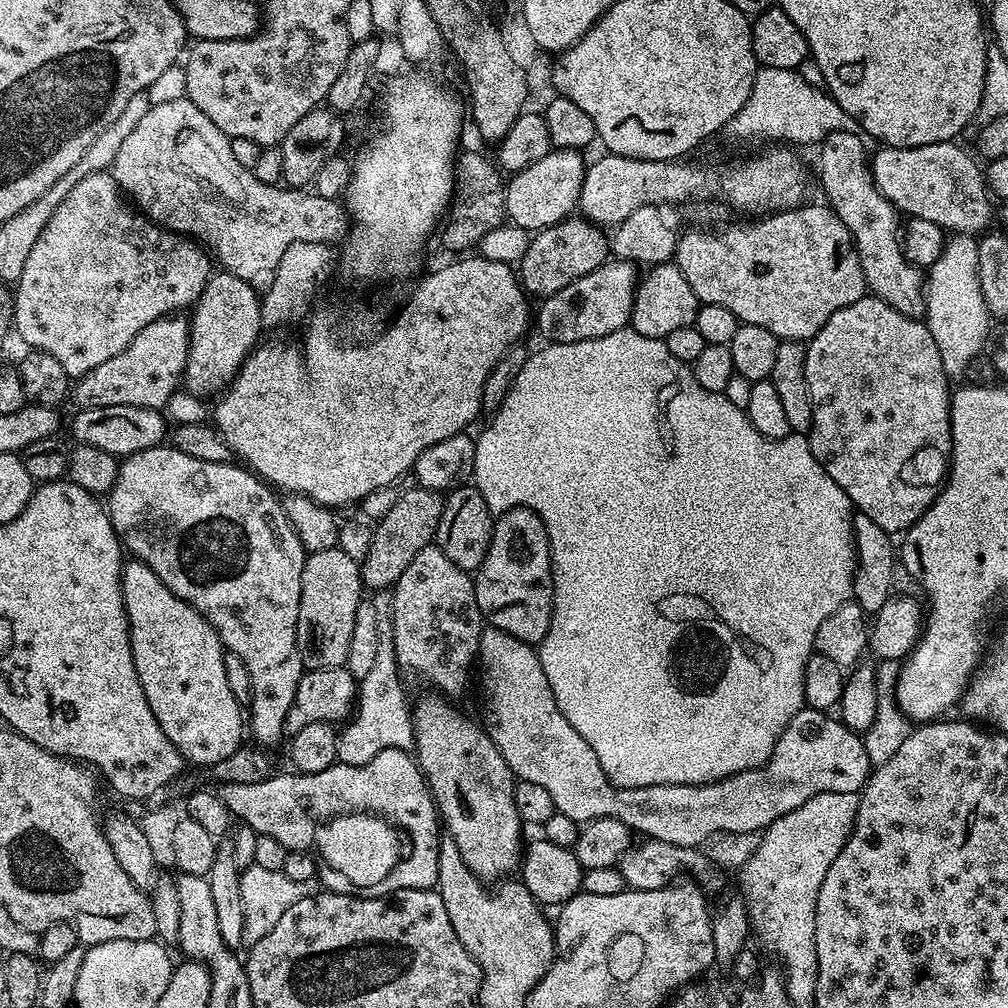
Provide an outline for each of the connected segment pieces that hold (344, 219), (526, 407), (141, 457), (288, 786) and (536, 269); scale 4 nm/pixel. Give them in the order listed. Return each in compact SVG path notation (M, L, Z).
M186 98L178 102L153 104L152 108L146 114L146 118L142 118L142 122L138 122L138 126L134 126L133 132L126 137L126 142L122 142L122 146L118 150L118 158L114 158L110 171L113 178L116 179L116 185L120 188L120 191L149 220L154 221L162 228L167 228L170 232L178 232L181 236L187 236L199 242L205 249L211 250L214 256L214 251L216 251L217 257L215 256L215 259L218 261L218 264L218 259L220 259L219 267L223 271L234 274L246 282L250 282L250 286L257 290L267 290L271 286L271 283L274 282L275 271L278 270L278 262L282 259L282 254L294 242L301 240L302 242L316 242L336 246L347 237L350 231L350 217L347 207L339 199L333 198L328 194L313 194L314 196L311 196L308 190L290 188L281 186L280 184L258 182L258 178L252 172L251 168L241 166L234 159L234 150L232 149L230 137L222 130L218 130L218 126L214 126L214 122L210 122L210 118L206 118L206 114L202 114L202 110L198 110L198 106L194 106L194 102L190 102Z
M629 326L629 327L626 327L626 328L623 328L623 329L622 329L622 330L614 330L614 334L606 334L606 335L605 335L605 336L603 336L603 337L602 337L602 338L590 338L590 339L589 339L589 340L583 340L583 341L582 341L582 342L570 342L570 343L569 343L569 344L554 344L554 343L549 343L549 344L548 344L548 345L547 345L547 346L544 346L544 347L548 347L548 348L540 348L540 349L538 349L538 350L537 350L537 352L536 352L536 349L535 349L535 351L533 351L533 352L532 352L532 353L531 353L531 355L529 355L529 358L528 358L528 361L527 361L527 362L526 362L526 366L522 366L522 370L518 370L518 374L517 374L517 375L516 375L516 377L515 377L515 378L514 378L514 382L513 382L513 383L512 383L512 385L511 385L511 386L510 386L510 390L509 390L509 391L508 391L508 393L507 393L507 394L506 394L506 398L505 398L505 399L504 399L504 401L502 401L502 402L501 402L501 403L500 403L500 406L499 406L499 408L497 408L497 409L496 409L496 411L495 411L495 412L493 412L493 413L491 413L491 416L490 416L490 419L489 419L489 420L492 420L492 421L490 421L490 422L489 422L489 424L488 424L488 425L486 425L486 426L485 426L485 428L484 428L484 433L482 433L482 434L481 434L481 436L479 436L479 435L477 435L477 436L476 436L476 437L475 437L475 442L476 442L476 457L475 457L475 458L474 458L474 466L473 466L473 467L472 467L472 476L473 476L473 477L474 477L474 486L475 486L475 488L476 488L476 489L478 489L478 491L480 491L480 493L481 493L481 494L482 494L482 498L486 498L486 506L487 506L487 507L488 507L488 508L489 508L489 510L491 510L491 512L492 512L492 513L494 513L494 514L499 514L499 513L501 513L501 512L508 512L508 511L509 511L509 510L511 510L511 508L529 508L529 509L530 509L530 510L531 510L531 512L536 512L536 513L537 513L537 514L539 514L539 516L540 516L540 517L541 517L541 518L542 518L542 522L543 522L543 523L544 523L544 525L545 525L545 526L546 526L546 530L547 530L547 531L548 531L548 545L549 545L549 546L550 546L550 550L551 550L551 551L552 551L552 617L551 617L551 618L550 618L550 630L546 630L546 634L545 634L545 635L544 635L544 637L542 637L542 639L541 639L541 640L540 640L540 643L539 643L539 645L538 645L538 651L539 651L539 654L540 654L540 661L541 661L541 662L542 662L542 670L546 670L546 682L550 682L550 690L554 690L554 698L555 698L555 699L556 699L556 701L557 701L557 702L558 702L558 710L562 710L562 714L566 714L566 722L570 722L570 726L574 726L574 730L578 730L578 734L582 734L582 738L586 738L586 742L590 742L590 750L594 750L594 754L598 754L598 762L602 762L602 770L606 770L606 774L607 774L607 775L608 775L608 776L609 776L609 778L610 778L610 779L611 779L611 780L612 780L612 782L613 782L613 784L615 784L615 785L616 785L616 787L617 787L617 788L637 788L637 787L638 787L638 786L654 786L654 785L655 785L655 784L715 784L715 783L716 783L716 781L717 781L717 780L724 780L724 779L726 779L726 777L728 777L728 776L733 776L733 775L734 775L734 774L738 774L738 773L739 773L739 772L745 772L745 771L746 771L746 770L750 770L750 769L751 769L751 768L760 768L760 767L761 767L761 766L762 766L762 765L763 765L763 764L764 764L764 763L765 763L765 762L767 762L767 760L768 760L768 759L769 759L769 758L770 758L770 754L771 754L771 753L772 753L772 751L773 751L773 750L774 750L774 746L775 746L775 745L776 745L776 743L777 743L777 742L778 742L778 738L779 738L779 737L780 737L780 735L781 735L781 734L782 734L782 730L786 730L786 726L787 726L787 725L788 725L788 723L789 723L789 722L790 722L790 718L794 718L794 714L798 714L798 713L799 713L799 712L800 712L800 709L801 709L801 708L803 708L803 707L805 707L805 701L804 701L804 694L803 694L803 676L804 676L804 675L805 675L805 674L806 674L806 666L807 666L807 662L808 662L808 659L810 659L810 658L811 658L811 656L812 656L812 654L813 654L813 653L814 653L814 649L815 649L815 647L816 647L816 644L815 644L815 635L816 635L816 634L818 634L818 628L819 628L819 627L820 627L820 626L821 626L821 625L822 625L822 620L823 620L823 619L824 619L824 618L829 618L829 616L830 616L830 614L832 614L832 613L834 613L834 610L838 610L838 608L839 608L839 607L840 607L840 606L842 606L842 605L843 605L843 604L844 604L844 603L846 603L846 602L848 602L848 601L851 601L851 600L852 600L852 599L853 599L853 572L854 572L854 571L855 571L855 569L856 569L856 539L855 539L855 537L854 537L854 536L853 536L853 517L854 517L854 509L853 509L853 507L852 507L852 503L851 503L851 502L850 502L850 498L849 498L849 497L848 497L848 495L846 495L846 493L845 493L845 492L844 492L844 491L843 491L843 490L842 490L842 486L838 486L838 482L834 482L834 478L830 478L830 474L826 474L826 470L822 470L822 466L821 466L821 465L820 465L820 463L819 463L819 462L818 462L818 458L814 458L814 454L813 454L813 453L812 453L812 451L811 451L811 450L810 450L810 446L809 446L809 445L808 445L808 438L807 438L807 435L804 435L804 434L789 434L789 436L787 436L787 438L785 438L785 439L784 439L784 440L771 440L771 439L770 439L770 438L766 438L766 437L765 437L765 436L763 436L763 435L762 435L762 434L758 434L758 430L754 430L754 426L753 426L753 425L752 425L752 423L751 423L751 422L750 422L750 418L749 418L749 417L748 417L748 413L747 413L747 412L745 412L745 411L744 411L744 409L742 409L742 408L739 408L739 407L738 407L738 406L734 406L734 402L730 402L730 398L726 398L726 397L725 397L725 396L724 396L724 393L722 393L722 392L715 392L715 391L714 391L714 390L706 390L706 389L705 389L705 388L704 388L704 387L703 387L703 386L698 386L698 378L694 378L694 374L693 374L693 373L692 373L692 370L691 370L691 367L689 367L689 365L686 365L686 364L683 364L683 363L682 363L682 362L678 362L678 358L674 358L674 354L670 354L670 350L666 350L666 346L665 346L665 345L664 345L664 341L663 341L663 340L655 340L655 339L654 339L654 338L646 338L646 337L645 337L645 336L643 336L643 335L642 335L642 334L638 334L638 333L637 333L637 332L636 332L636 331L634 331L634 330L633 330L633 329L632 329L632 327L631 327L631 326Z
M171 446L142 450L138 454L125 456L120 460L118 478L114 482L112 491L106 497L106 507L116 535L120 537L121 545L127 551L129 548L135 559L150 566L150 570L154 570L154 574L158 574L158 578L162 578L162 582L166 582L166 586L170 586L172 593L178 598L182 598L182 602L194 606L194 610L198 610L198 614L202 614L206 618L206 622L210 622L212 629L220 635L220 643L224 645L225 649L233 652L238 658L242 658L242 662L246 662L246 670L250 670L250 682L252 683L250 736L256 739L253 741L257 745L269 746L268 744L276 744L283 736L286 736L290 706L294 704L296 687L306 671L300 652L296 648L298 606L302 594L302 570L304 569L306 550L284 512L281 497L276 497L279 495L255 472L239 463L236 463L237 465L232 463L236 462L219 464L218 462L206 462L202 458L190 458L190 454L182 454L182 450Z
M391 748L390 750L382 750L382 754L378 754L363 766L350 766L337 762L318 773L293 775L277 776L277 774L272 774L267 780L254 781L253 784L222 784L219 785L218 791L222 802L226 802L226 806L232 811L233 817L242 822L243 827L254 829L257 836L278 838L278 842L282 842L282 846L289 852L294 850L311 852L316 858L319 883L329 892L337 892L347 896L387 897L389 894L401 892L404 888L430 888L435 885L438 878L438 850L442 839L442 820L436 811L435 802L432 801L432 794L428 791L428 783L425 782L424 776L420 772L420 765L409 753Z
M569 218L549 228L541 228L529 239L526 254L520 259L518 265L518 275L525 293L533 297L536 295L537 298L553 296L555 292L562 290L562 286L570 286L570 282L590 274L590 270L598 270L598 266L602 266L605 260L609 259L610 240L607 235L604 237L605 229L593 224L587 218L576 219Z

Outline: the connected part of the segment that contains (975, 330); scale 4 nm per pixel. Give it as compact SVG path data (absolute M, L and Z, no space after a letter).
M956 234L945 243L938 262L926 272L926 323L938 350L942 354L942 366L949 378L960 376L976 360L976 355L988 340L990 317L986 310L986 298L982 298L982 286L978 282L978 240L976 236Z

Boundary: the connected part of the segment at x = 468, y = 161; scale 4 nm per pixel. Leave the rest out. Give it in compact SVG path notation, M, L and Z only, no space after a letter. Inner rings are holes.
M461 151L456 158L456 187L452 193L452 203L446 209L446 215L442 220L440 240L449 248L452 254L464 254L475 249L494 230L506 220L506 180L501 169L480 152Z

